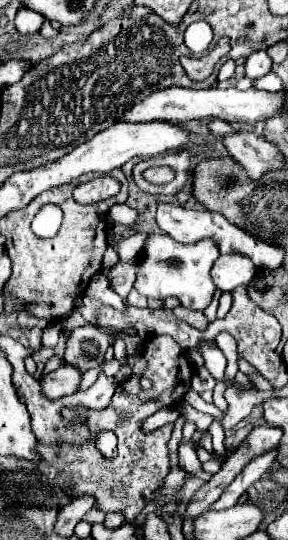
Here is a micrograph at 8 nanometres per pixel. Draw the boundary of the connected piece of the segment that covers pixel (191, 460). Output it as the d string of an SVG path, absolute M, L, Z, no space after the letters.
M184 442L179 443L178 462L181 468L186 472L194 474L196 477L203 478L205 482L213 476L202 470L202 463L198 459L195 449L190 444Z

